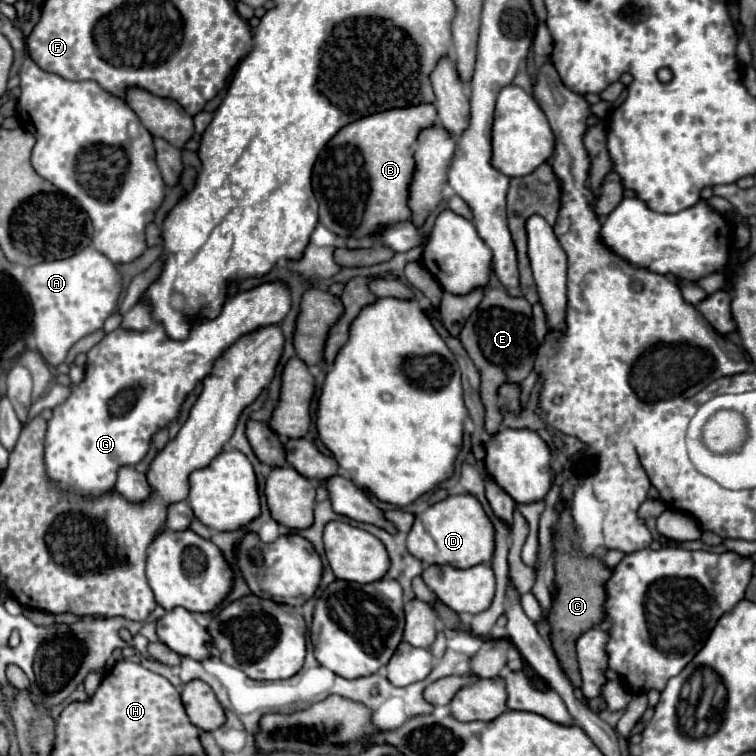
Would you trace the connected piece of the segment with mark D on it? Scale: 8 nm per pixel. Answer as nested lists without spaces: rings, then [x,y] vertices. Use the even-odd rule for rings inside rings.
[[[449,495],[447,499],[431,505],[423,513],[415,517],[413,529],[407,535],[407,551],[421,559],[427,565],[451,565],[459,569],[469,569],[479,563],[491,563],[493,551],[495,551],[495,527],[487,513],[483,511],[481,503],[473,495]]]

